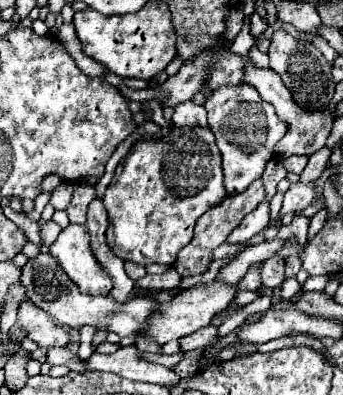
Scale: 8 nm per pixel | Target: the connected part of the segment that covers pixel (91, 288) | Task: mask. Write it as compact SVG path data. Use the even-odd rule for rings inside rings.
M68 225L62 229L58 239L50 245L50 253L82 293L108 295L112 291L112 279L90 251L90 235L86 235L84 225Z

